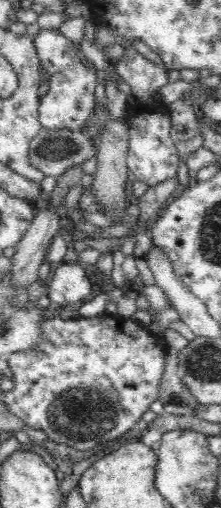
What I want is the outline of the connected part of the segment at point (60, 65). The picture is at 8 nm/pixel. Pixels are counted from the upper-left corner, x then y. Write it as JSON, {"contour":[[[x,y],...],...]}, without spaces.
{"contour":[[[40,29],[33,37],[33,41],[41,62],[41,68],[49,76],[50,85],[46,95],[41,98],[39,104],[39,119],[43,128],[50,130],[68,129],[79,130],[93,115],[96,106],[94,90],[98,86],[98,74],[96,68],[78,57],[78,44],[66,38],[59,29]]]}

